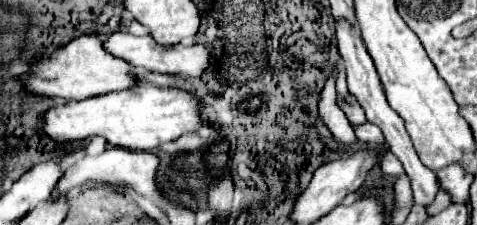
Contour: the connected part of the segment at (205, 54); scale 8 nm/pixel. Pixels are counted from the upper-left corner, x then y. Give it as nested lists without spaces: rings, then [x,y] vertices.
[[[126,32],[110,34],[104,46],[124,60],[128,60],[134,68],[142,68],[146,72],[158,74],[186,74],[190,78],[202,76],[212,62],[212,54],[204,44],[176,44],[176,46],[160,46],[152,36],[132,36]]]

